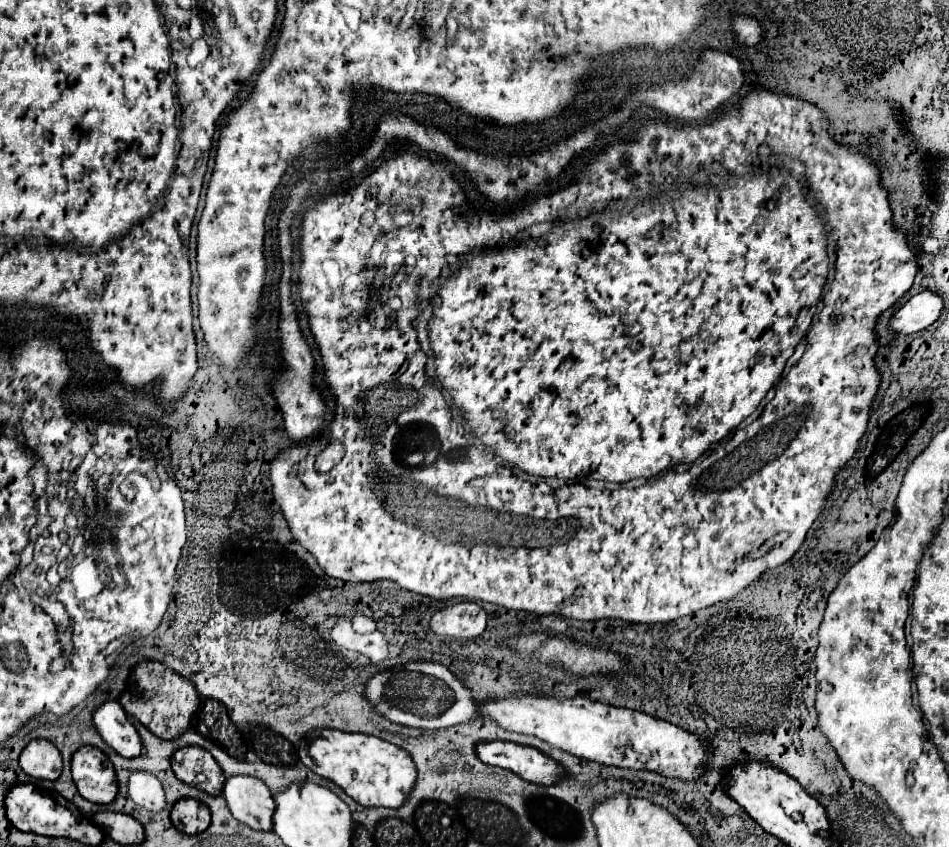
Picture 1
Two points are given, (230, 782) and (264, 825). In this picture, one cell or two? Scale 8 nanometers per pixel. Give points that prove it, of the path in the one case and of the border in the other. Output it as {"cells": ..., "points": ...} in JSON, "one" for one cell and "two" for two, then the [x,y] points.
{"cells":"one","points":[[265,821]]}

